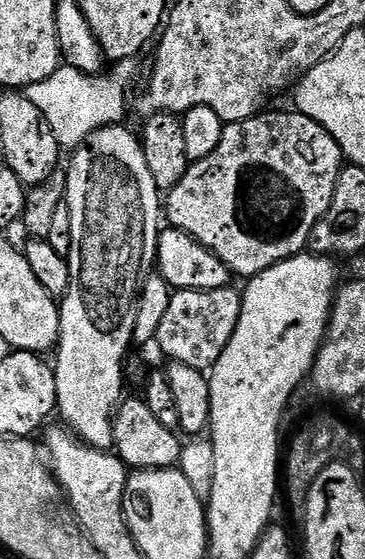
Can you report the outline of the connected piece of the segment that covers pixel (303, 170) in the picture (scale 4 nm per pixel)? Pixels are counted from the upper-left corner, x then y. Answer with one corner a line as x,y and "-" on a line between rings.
290,110
291,112
267,111
260,111
259,115
251,116
236,124
226,125
217,150
213,150
213,154
209,154
209,158
194,161
187,169
185,178
181,178
181,182
177,182
175,189
166,193
165,196
165,216
166,219
167,216
171,219
168,220
170,227
181,229
197,242
201,242
201,246
205,246
210,252
217,254
217,258
221,258
221,262
225,262
225,266
236,277
250,278
261,274
265,270
269,270
269,266
280,264
282,260
288,260
291,256
297,256
308,247
311,231
314,230
317,222
326,214
333,202
333,194
337,190
337,178
345,166
345,157
341,146
320,124
313,122
313,118
309,118
298,110

